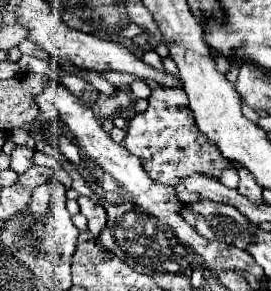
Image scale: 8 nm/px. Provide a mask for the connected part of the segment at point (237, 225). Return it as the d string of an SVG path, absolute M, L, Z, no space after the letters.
M199 199L197 203L183 205L181 217L209 241L223 241L239 249L247 249L253 241L253 229L247 217L231 205Z

